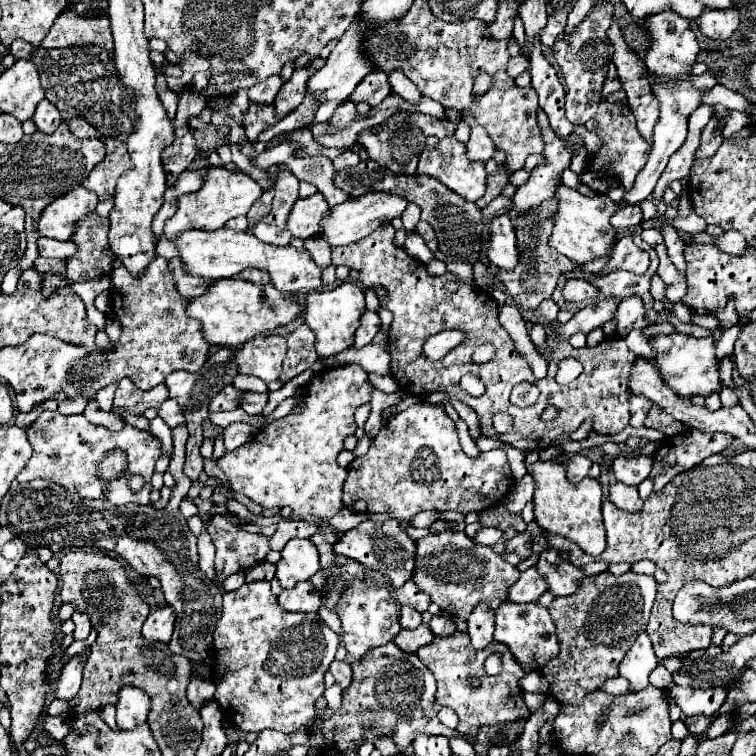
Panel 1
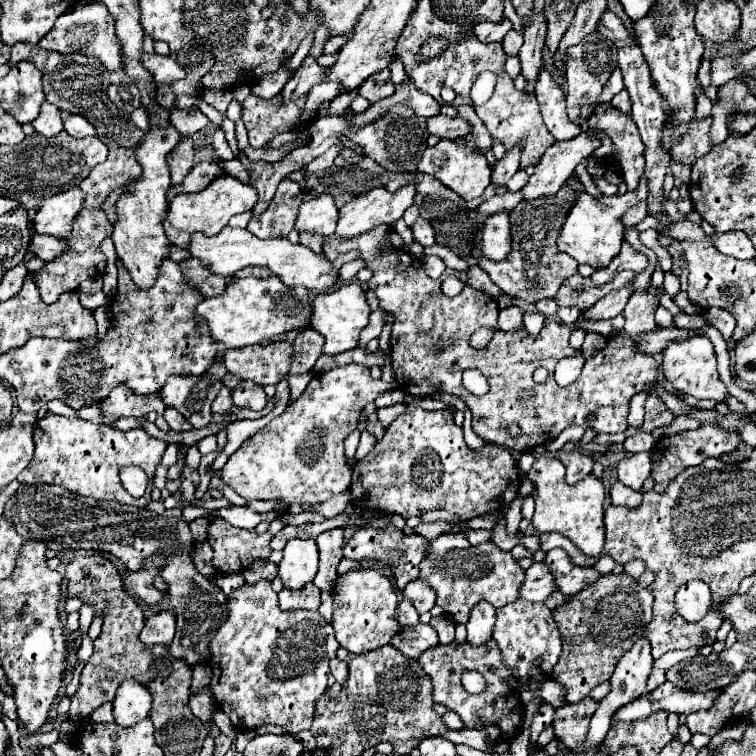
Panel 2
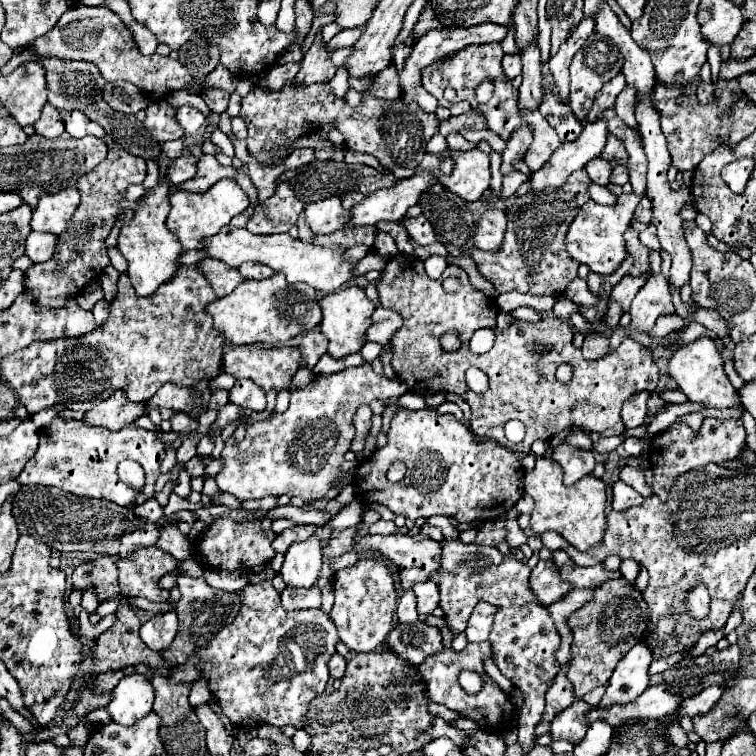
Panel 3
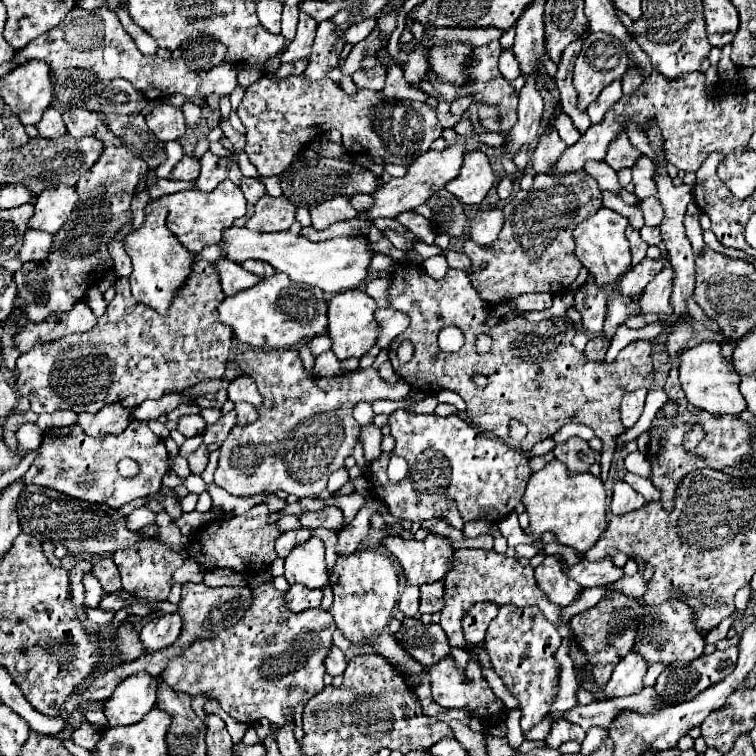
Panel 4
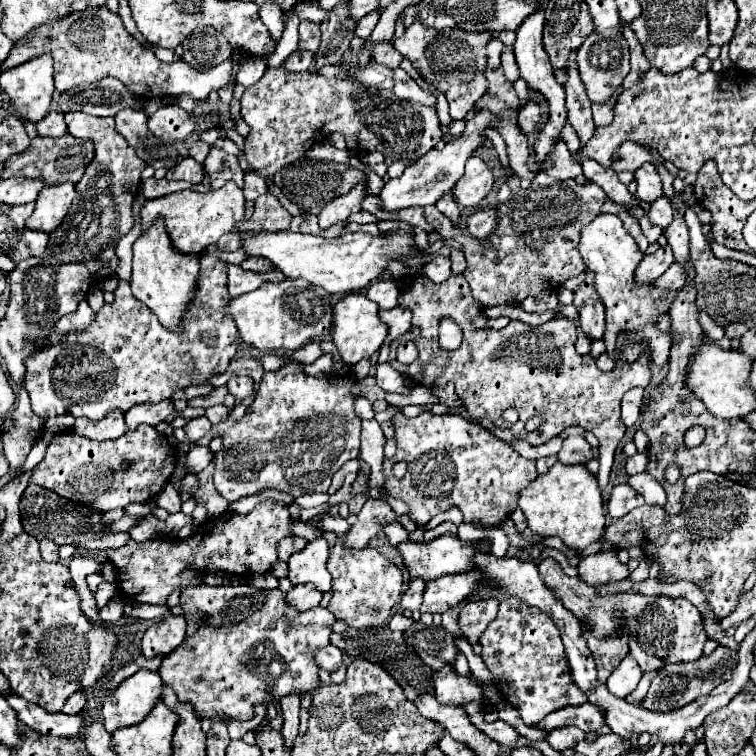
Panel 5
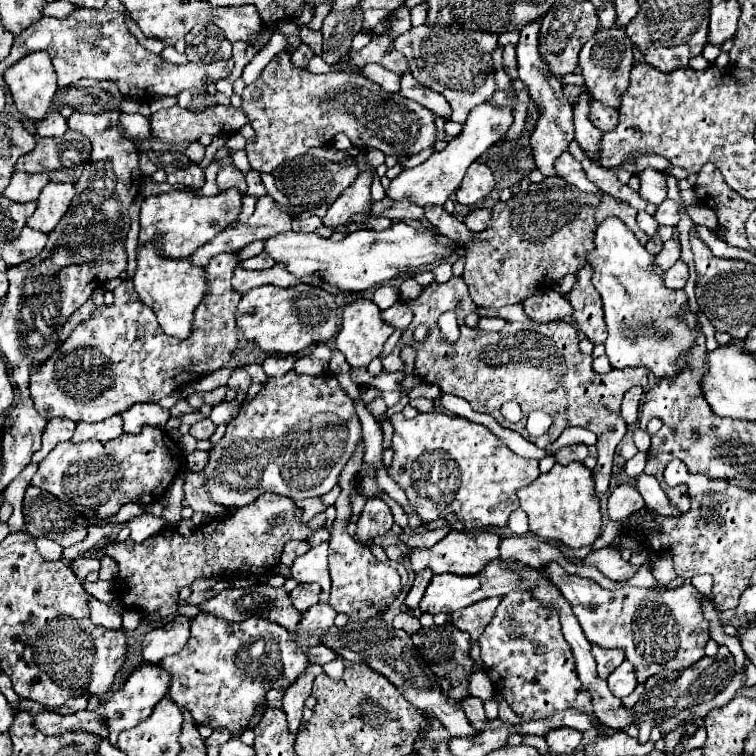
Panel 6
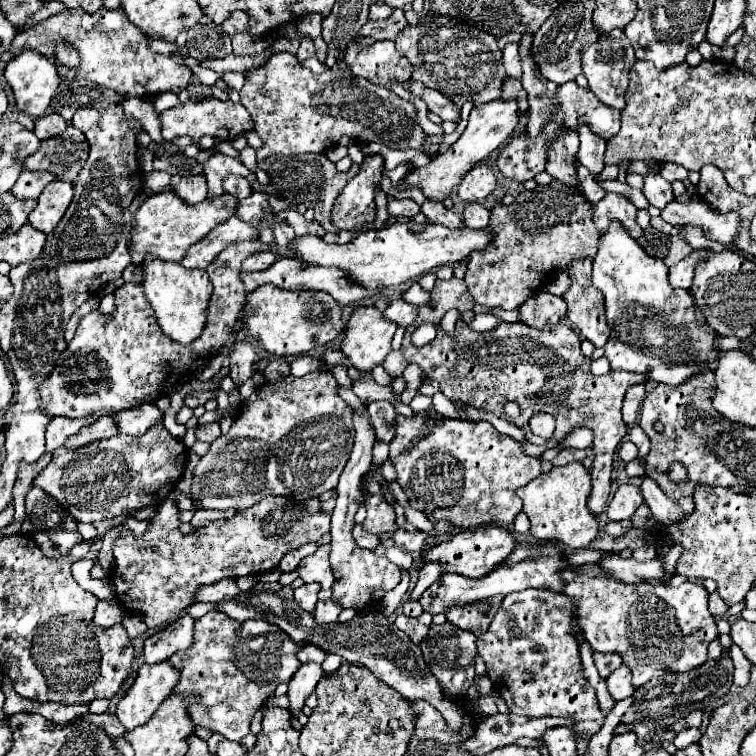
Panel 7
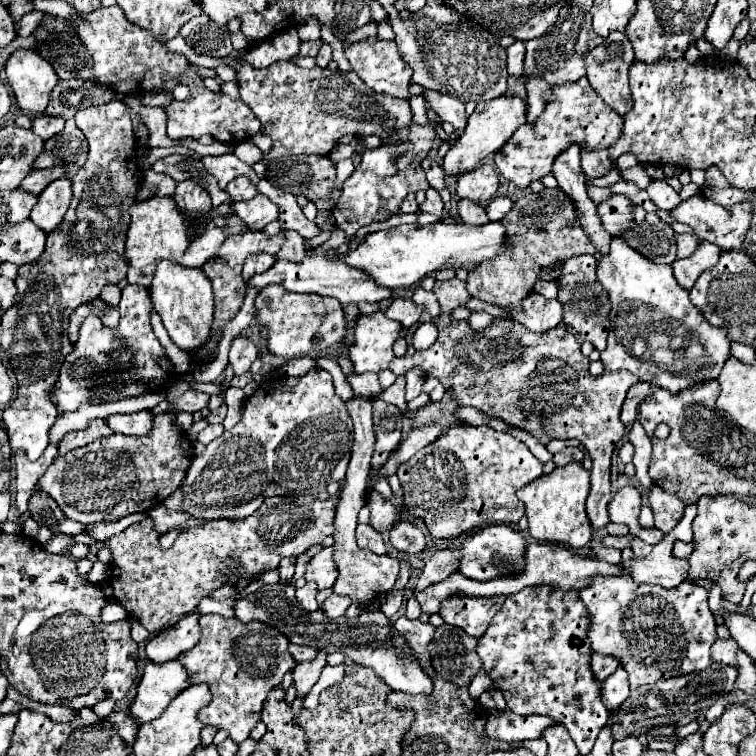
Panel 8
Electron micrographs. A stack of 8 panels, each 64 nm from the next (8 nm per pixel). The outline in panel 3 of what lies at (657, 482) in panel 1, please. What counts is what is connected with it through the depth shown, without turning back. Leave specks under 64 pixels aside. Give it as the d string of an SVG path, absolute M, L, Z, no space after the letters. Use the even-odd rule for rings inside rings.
M704 418L702 428L698 434L694 434L688 426L676 426L668 428L664 432L658 432L648 448L648 464L654 472L652 490L654 494L664 500L668 498L670 486L676 482L676 478L692 468L702 468L708 462L722 464L726 460L736 458L746 446L746 430L742 426L740 418L732 420L716 420L716 418Z

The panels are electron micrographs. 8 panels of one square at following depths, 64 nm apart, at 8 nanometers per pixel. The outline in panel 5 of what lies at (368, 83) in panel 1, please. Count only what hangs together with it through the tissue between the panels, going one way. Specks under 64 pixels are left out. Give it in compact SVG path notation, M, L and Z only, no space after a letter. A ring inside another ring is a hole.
M402 68L394 70L394 88L392 92L402 98L402 100L412 100L412 102L420 102L424 106L436 106L436 98L430 92L424 92L416 80L406 74Z

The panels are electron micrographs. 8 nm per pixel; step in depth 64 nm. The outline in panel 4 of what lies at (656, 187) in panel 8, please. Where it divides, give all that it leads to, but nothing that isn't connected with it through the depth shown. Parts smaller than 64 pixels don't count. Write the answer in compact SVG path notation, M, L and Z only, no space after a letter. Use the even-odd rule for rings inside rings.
M644 154L638 156L638 160L632 166L632 182L636 186L634 194L638 196L638 200L644 200L656 194L656 186L652 184L652 168L654 168L654 162Z

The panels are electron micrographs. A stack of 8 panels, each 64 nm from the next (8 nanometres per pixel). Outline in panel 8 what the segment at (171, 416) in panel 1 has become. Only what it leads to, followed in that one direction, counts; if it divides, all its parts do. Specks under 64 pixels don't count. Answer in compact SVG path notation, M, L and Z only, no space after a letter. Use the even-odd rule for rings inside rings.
M210 424L210 426L206 426L206 428L198 434L198 442L202 442L202 444L210 444L210 442L212 442L214 438L218 438L222 432L224 432L222 424Z

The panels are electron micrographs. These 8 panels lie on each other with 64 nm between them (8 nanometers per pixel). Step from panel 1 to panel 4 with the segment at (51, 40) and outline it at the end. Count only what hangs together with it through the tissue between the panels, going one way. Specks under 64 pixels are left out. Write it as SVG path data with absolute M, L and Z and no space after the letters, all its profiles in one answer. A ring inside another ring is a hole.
M80 6L72 8L72 12L68 12L56 28L32 40L32 44L28 44L22 50L22 54L26 60L38 58L48 62L50 68L56 72L60 84L70 80L70 74L64 74L68 68L90 68L96 72L98 80L124 78L132 82L132 86L138 92L142 92L148 100L160 100L176 92L188 98L192 96L208 98L210 94L232 94L234 88L238 86L236 72L228 62L220 62L212 70L196 74L188 70L182 58L164 60L160 56L144 56L136 48L132 36L122 28L118 16L108 8L96 8L96 10L84 10Z

